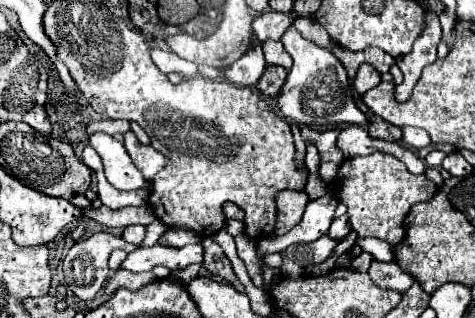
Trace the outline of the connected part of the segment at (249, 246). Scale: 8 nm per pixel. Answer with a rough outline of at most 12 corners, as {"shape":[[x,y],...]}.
{"shape":[[247,234],[235,238],[239,258],[253,284],[261,288],[263,272],[255,240]]}

